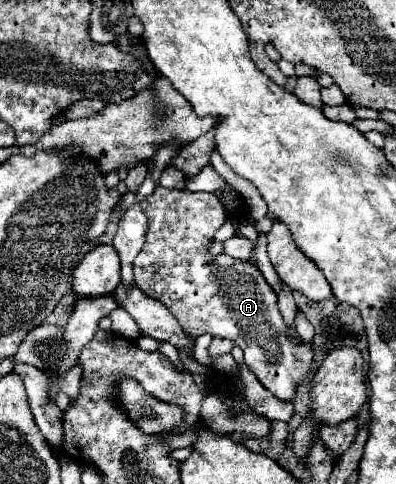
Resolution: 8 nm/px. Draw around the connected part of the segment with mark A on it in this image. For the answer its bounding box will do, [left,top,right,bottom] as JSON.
[135,187,313,401]

